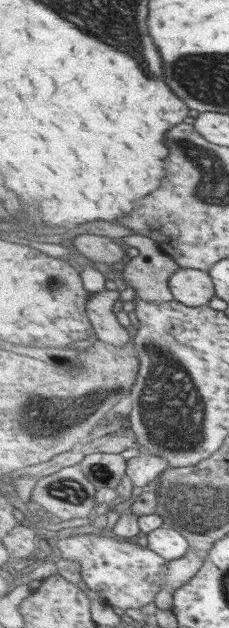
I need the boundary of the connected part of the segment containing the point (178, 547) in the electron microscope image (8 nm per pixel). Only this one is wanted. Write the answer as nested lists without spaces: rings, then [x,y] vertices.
[[[161,527],[147,534],[148,547],[170,561],[180,559],[190,550],[188,539],[176,529]]]

